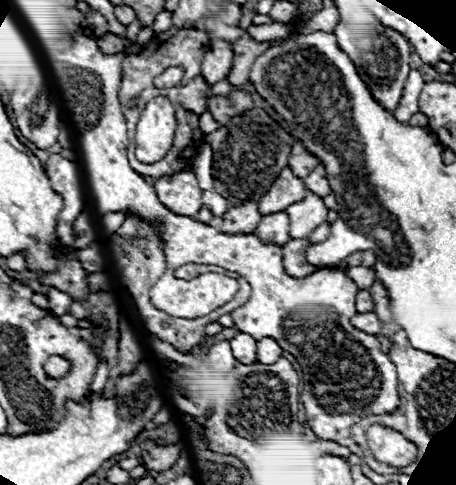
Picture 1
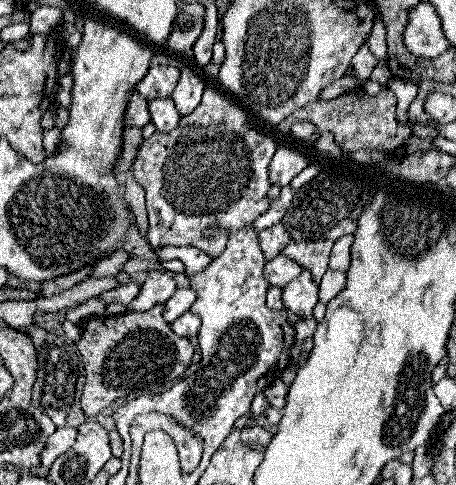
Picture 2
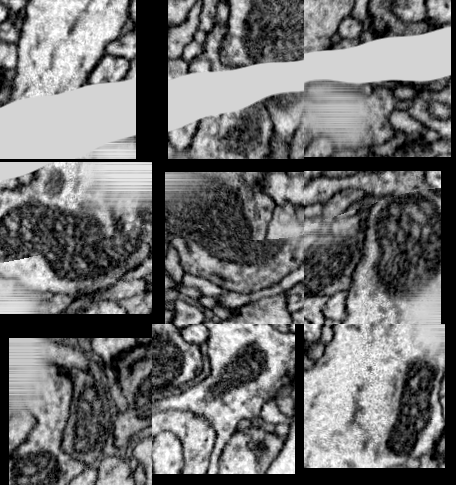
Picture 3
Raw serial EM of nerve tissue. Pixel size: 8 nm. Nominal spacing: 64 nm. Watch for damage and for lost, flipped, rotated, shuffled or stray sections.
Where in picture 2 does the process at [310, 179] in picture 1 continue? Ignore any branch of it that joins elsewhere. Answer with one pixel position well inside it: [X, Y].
[332, 284]

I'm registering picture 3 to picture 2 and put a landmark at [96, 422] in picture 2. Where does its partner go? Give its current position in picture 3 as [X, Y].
[121, 457]

